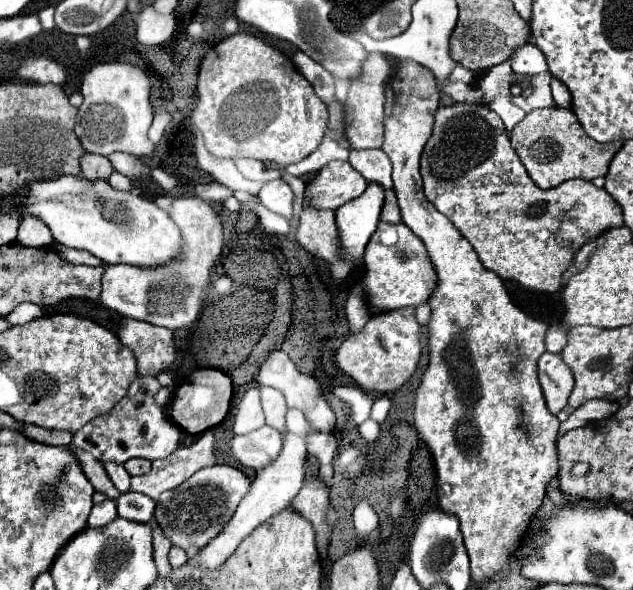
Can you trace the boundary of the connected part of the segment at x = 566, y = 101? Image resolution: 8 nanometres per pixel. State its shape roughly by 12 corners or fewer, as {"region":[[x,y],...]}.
{"region":[[552,76],[550,86],[556,106],[570,108],[568,88]]}

